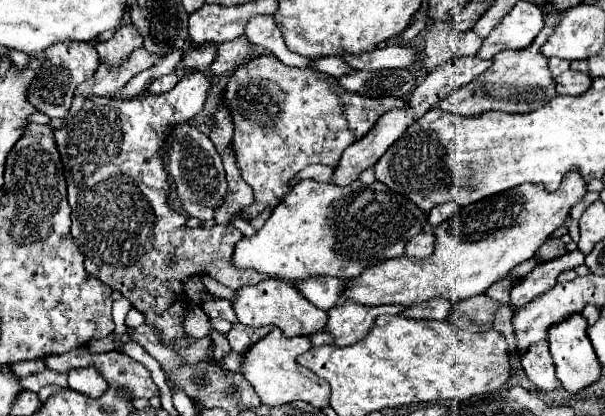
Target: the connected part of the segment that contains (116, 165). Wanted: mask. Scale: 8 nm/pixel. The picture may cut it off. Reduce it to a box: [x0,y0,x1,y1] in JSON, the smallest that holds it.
[54,73,266,363]

